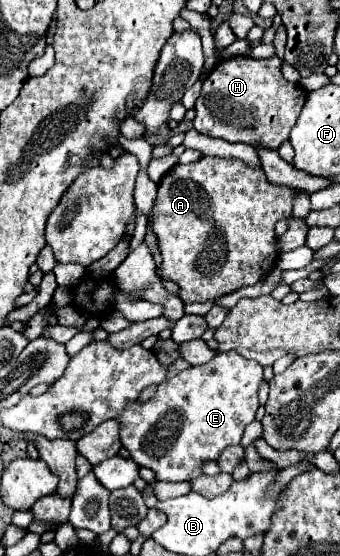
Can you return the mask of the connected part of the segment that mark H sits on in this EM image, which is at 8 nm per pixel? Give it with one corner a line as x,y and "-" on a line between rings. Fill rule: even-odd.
238,55
234,59
218,61
214,71
202,81
200,97
194,105
194,129
224,141
260,143
268,149
278,149
288,139
290,129
306,103
306,89
290,83
280,73
280,59
252,59

